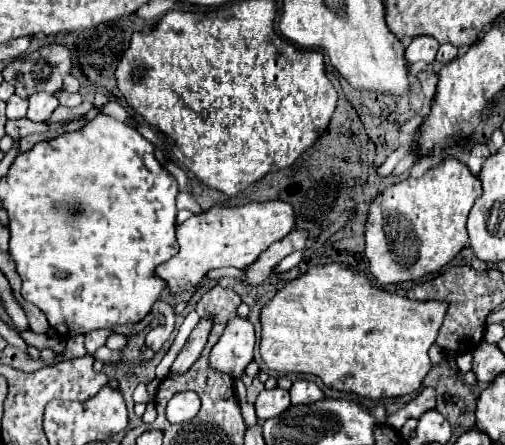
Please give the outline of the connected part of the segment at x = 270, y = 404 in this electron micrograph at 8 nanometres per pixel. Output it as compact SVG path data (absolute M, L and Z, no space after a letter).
M283 388L263 390L255 402L259 420L275 418L279 416L279 412L285 412L289 406L291 406L291 396L289 396L289 390L283 390Z

